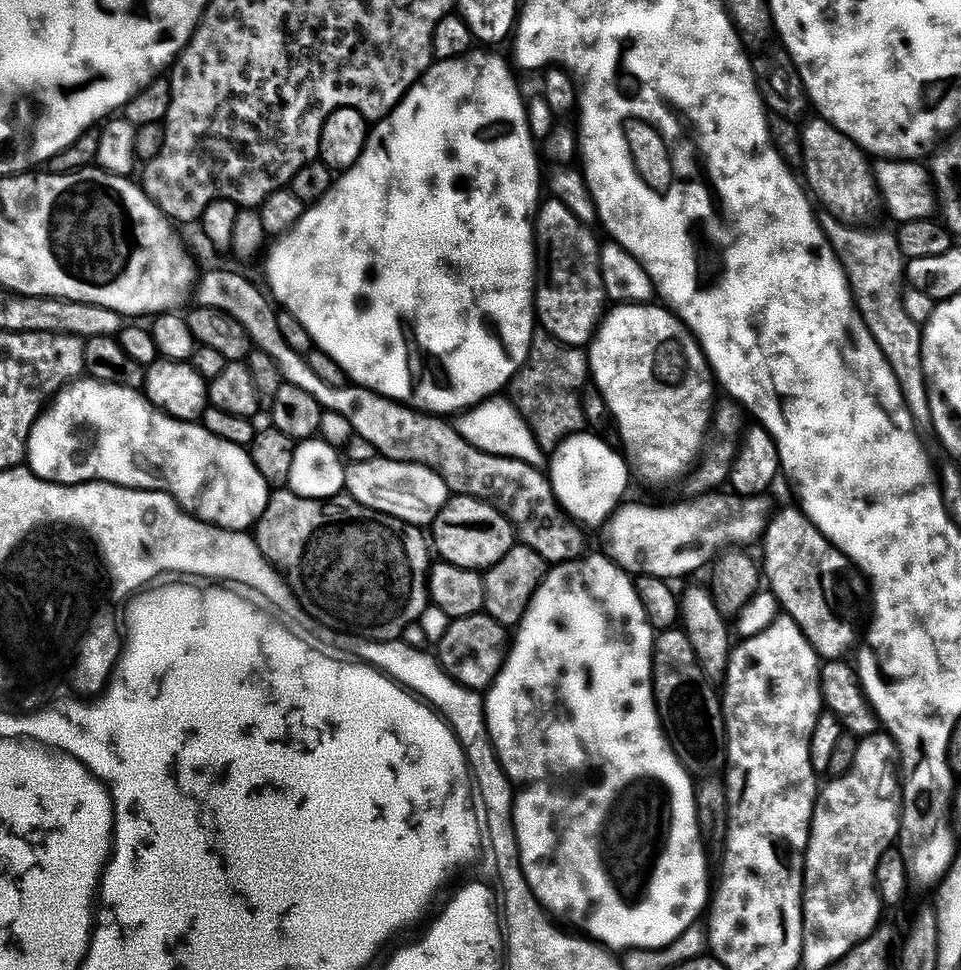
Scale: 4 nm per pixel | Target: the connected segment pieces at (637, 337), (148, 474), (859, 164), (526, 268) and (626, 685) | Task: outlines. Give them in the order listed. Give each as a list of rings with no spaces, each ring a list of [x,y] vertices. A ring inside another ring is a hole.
[[[652,304],[613,307],[600,321],[596,335],[592,337],[592,353],[588,356],[592,363],[592,380],[616,424],[625,464],[637,483],[644,476],[648,476],[648,480],[664,480],[664,476],[680,472],[680,468],[684,468],[684,460],[699,461],[700,451],[703,448],[705,451],[710,436],[714,415],[714,373],[708,367],[708,359],[699,340],[685,328],[679,316],[667,307],[656,307]]]
[[[91,378],[73,380],[67,388],[51,401],[48,410],[40,413],[40,416],[36,419],[36,425],[32,427],[32,432],[28,435],[26,464],[39,480],[49,480],[51,484],[71,486],[73,484],[95,484],[99,482],[102,484],[117,484],[119,488],[134,488],[141,492],[164,492],[167,496],[174,497],[176,503],[189,516],[194,516],[197,520],[205,524],[212,524],[216,528],[225,528],[228,532],[248,532],[255,529],[270,499],[270,486],[264,481],[262,474],[258,474],[251,455],[245,449],[214,438],[214,434],[210,434],[205,430],[203,423],[174,420],[171,416],[165,416],[163,412],[153,408],[135,388],[110,386]]]
[[[823,118],[809,119],[803,125],[804,166],[803,175],[808,175],[806,184],[809,189],[816,188],[815,199],[825,204],[834,215],[864,216],[881,203],[881,194],[876,185],[873,165],[864,149],[833,128]],[[868,160],[869,162],[868,162]],[[812,187],[812,188],[811,188]]]
[[[476,50],[459,60],[433,63],[420,83],[404,95],[404,101],[371,129],[364,153],[356,165],[343,173],[317,204],[305,211],[291,232],[273,243],[276,245],[268,256],[268,284],[276,295],[275,303],[284,307],[308,331],[309,338],[316,343],[313,345],[327,354],[353,385],[383,396],[385,400],[448,418],[444,416],[451,412],[463,414],[493,399],[511,385],[517,372],[533,355],[532,335],[538,332],[534,221],[542,195],[536,148],[537,141],[533,140],[528,125],[525,97],[520,97],[520,88],[502,57],[487,56]]]
[[[588,554],[570,563],[555,565],[545,575],[522,618],[520,627],[515,629],[504,668],[486,693],[488,736],[492,740],[504,775],[518,789],[512,806],[512,823],[524,881],[528,883],[531,892],[539,892],[545,903],[556,908],[556,912],[560,912],[564,904],[570,906],[576,902],[576,906],[582,906],[584,912],[600,916],[602,924],[606,920],[606,926],[600,926],[600,934],[602,938],[606,938],[603,947],[608,950],[656,950],[656,900],[652,900],[652,884],[656,884],[656,872],[660,872],[660,864],[664,864],[664,856],[668,856],[668,844],[672,844],[672,824],[676,824],[676,808],[672,808],[672,788],[668,788],[668,784],[660,780],[660,776],[664,776],[664,760],[668,760],[668,755],[674,749],[668,742],[664,725],[660,723],[656,696],[652,693],[653,643],[654,629],[649,623],[633,577],[621,570],[607,555]]]

